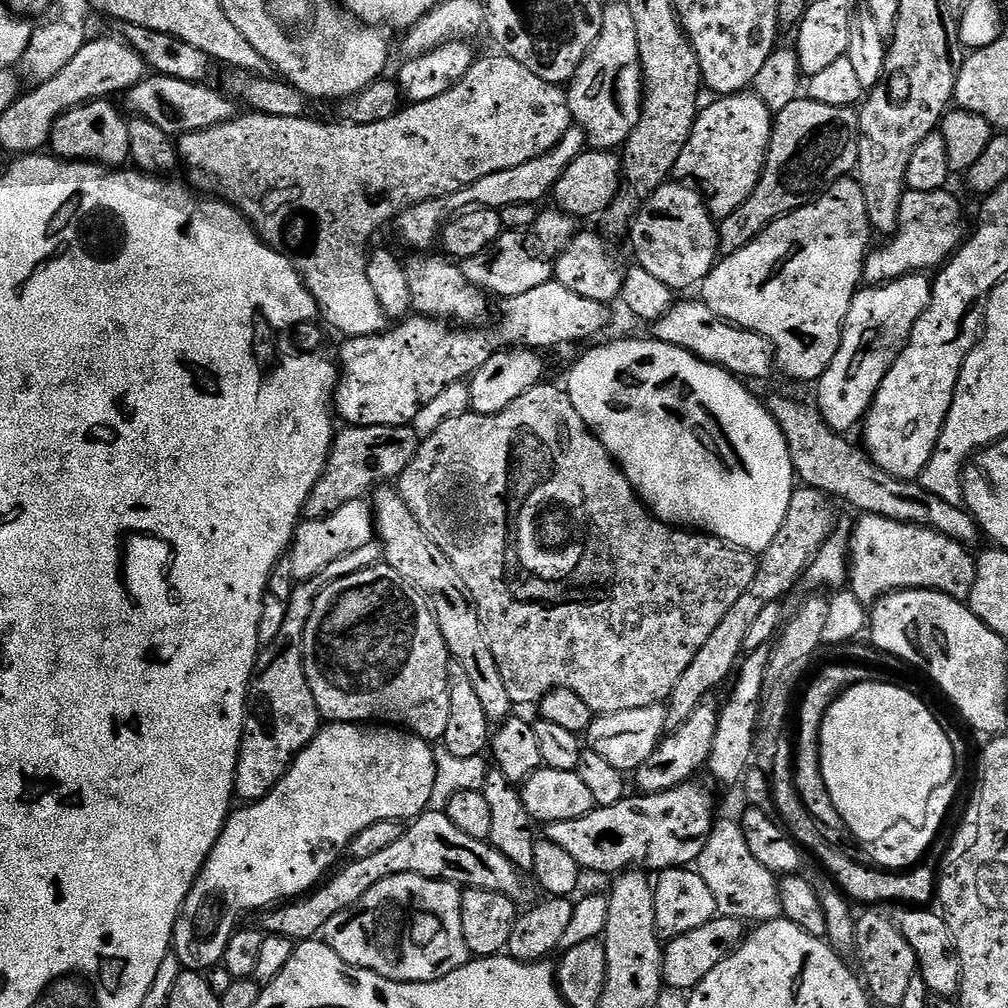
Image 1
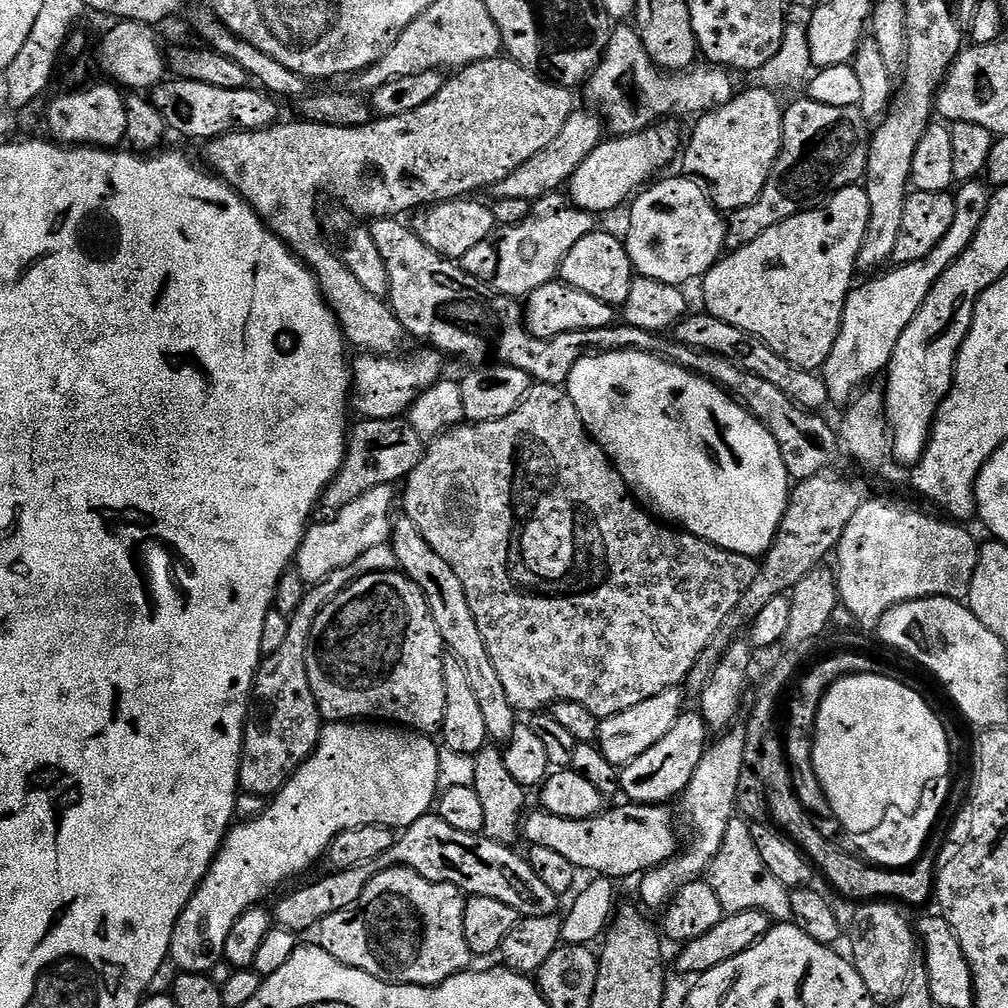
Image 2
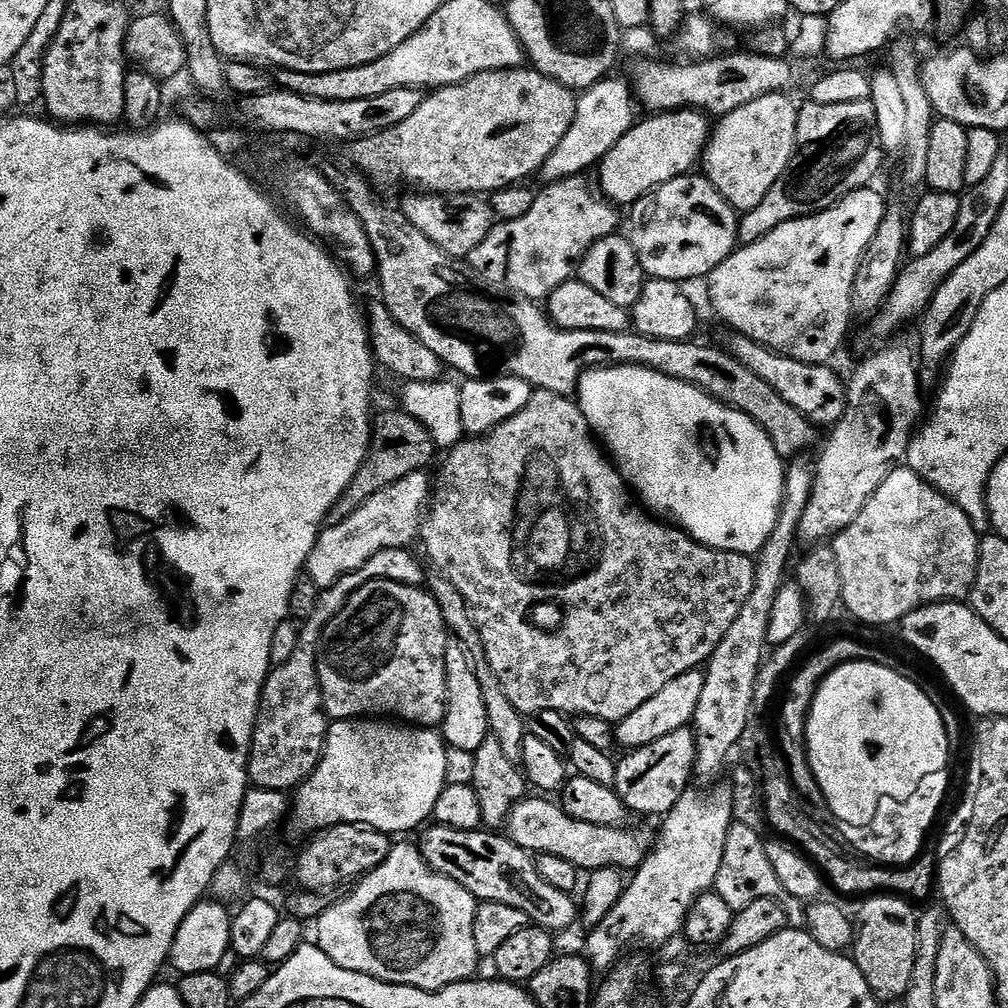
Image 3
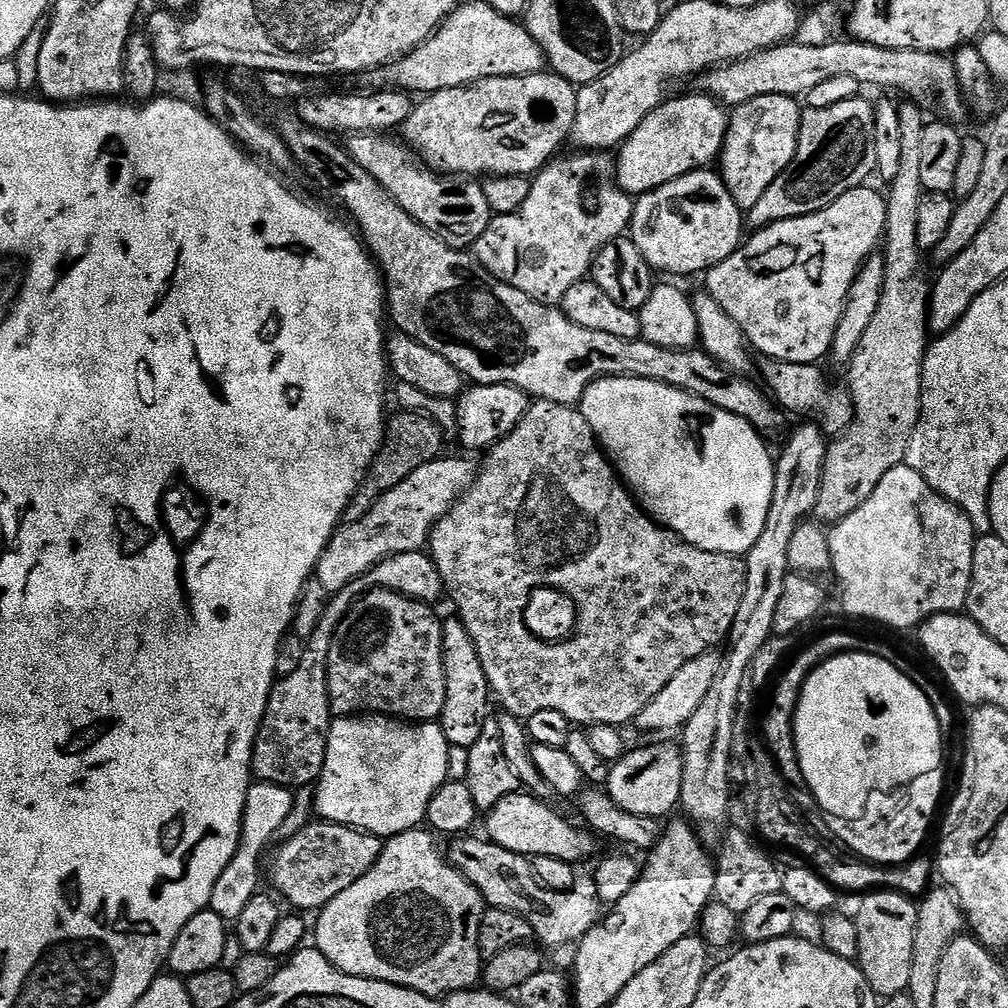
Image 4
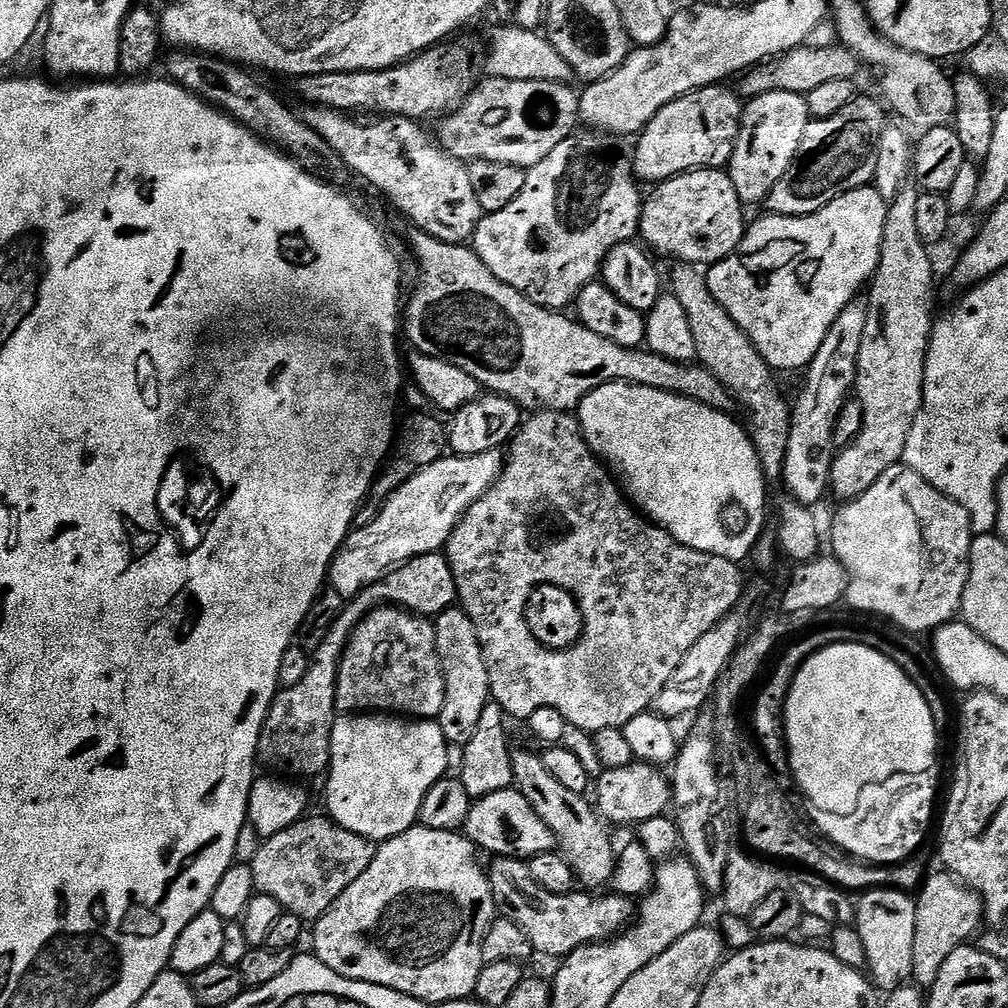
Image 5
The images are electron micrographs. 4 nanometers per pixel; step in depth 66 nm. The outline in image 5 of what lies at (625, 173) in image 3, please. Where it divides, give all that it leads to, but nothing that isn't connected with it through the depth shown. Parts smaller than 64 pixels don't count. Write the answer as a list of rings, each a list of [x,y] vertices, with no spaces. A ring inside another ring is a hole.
[[[713,86],[711,88],[699,88],[696,92],[686,94],[677,100],[671,100],[654,118],[646,125],[643,132],[639,133],[640,140],[634,144],[632,166],[637,181],[652,180],[651,182],[663,182],[672,176],[681,176],[684,172],[694,172],[698,168],[719,168],[727,165],[728,159],[734,154],[734,146],[740,129],[740,114],[742,100],[735,91],[728,86]]]

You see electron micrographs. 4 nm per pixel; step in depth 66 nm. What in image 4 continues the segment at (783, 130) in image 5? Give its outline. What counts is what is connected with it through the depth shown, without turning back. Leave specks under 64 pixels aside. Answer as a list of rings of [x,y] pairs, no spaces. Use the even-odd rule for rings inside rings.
[[[766,94],[731,109],[718,171],[741,210],[755,206],[766,194],[770,182],[792,164],[800,133],[800,104],[799,99],[790,96]]]

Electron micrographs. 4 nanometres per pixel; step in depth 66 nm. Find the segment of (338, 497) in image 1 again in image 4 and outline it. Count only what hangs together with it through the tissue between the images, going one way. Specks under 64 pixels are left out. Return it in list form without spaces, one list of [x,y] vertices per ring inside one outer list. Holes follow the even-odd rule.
[[[403,410],[397,411],[397,413],[393,420],[391,417],[387,421],[382,446],[368,468],[368,475],[360,483],[359,490],[346,506],[344,524],[362,522],[362,518],[366,518],[366,514],[376,505],[380,497],[390,490],[394,490],[394,486],[398,486],[398,482],[406,482],[406,478],[410,478],[410,474],[414,474],[414,470],[418,470],[418,466],[437,459],[441,455],[440,447],[443,446],[445,437],[431,416],[423,412],[405,412]]]

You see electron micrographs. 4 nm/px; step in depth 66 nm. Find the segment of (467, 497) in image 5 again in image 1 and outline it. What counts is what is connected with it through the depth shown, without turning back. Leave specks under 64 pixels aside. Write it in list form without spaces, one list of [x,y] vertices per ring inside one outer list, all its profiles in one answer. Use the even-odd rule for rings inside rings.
[[[367,499],[346,502],[342,510],[334,510],[334,514],[326,518],[304,520],[297,524],[296,533],[293,534],[291,545],[286,553],[286,561],[296,582],[309,580],[322,574],[322,570],[326,570],[330,562],[342,558],[342,554],[350,554],[350,550],[359,550],[362,546],[373,543],[373,540],[373,505]]]

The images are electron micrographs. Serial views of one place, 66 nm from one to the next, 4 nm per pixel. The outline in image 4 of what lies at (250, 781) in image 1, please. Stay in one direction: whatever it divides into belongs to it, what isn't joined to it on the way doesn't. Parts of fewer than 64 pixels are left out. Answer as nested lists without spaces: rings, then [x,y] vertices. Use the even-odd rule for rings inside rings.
[[[424,550],[394,554],[381,564],[374,565],[365,576],[359,576],[354,587],[335,593],[328,609],[322,614],[316,633],[306,641],[300,665],[294,674],[279,677],[268,695],[268,705],[252,751],[252,770],[257,781],[299,790],[307,784],[308,787],[315,785],[320,779],[322,766],[326,762],[328,731],[334,719],[328,697],[329,637],[352,609],[358,593],[363,594],[374,588],[385,588],[429,606],[435,605],[435,600],[445,595],[442,574],[438,572],[431,555]]]

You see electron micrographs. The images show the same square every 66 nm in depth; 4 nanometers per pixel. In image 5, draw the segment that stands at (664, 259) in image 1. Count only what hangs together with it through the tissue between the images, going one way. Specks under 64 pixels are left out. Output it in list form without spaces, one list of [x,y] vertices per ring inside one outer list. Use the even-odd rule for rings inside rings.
[[[698,168],[694,172],[684,172],[681,176],[672,176],[669,180],[657,183],[655,188],[656,193],[649,200],[647,197],[640,209],[639,231],[639,235],[644,236],[643,243],[653,253],[661,252],[664,256],[673,256],[673,261],[676,262],[711,266],[736,251],[746,231],[746,208],[740,203],[738,190],[734,190],[734,182],[730,182],[727,171],[719,168]]]

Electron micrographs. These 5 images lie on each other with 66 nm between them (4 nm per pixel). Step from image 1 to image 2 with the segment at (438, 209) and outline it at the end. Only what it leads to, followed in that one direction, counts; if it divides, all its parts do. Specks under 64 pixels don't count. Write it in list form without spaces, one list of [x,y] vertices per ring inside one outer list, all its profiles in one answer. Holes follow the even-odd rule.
[[[574,110],[566,126],[562,126],[562,134],[558,134],[558,138],[554,138],[554,142],[546,146],[546,150],[538,150],[538,154],[534,154],[530,162],[522,162],[522,166],[518,166],[514,174],[510,174],[502,182],[493,184],[490,189],[491,195],[494,194],[496,200],[526,199],[535,202],[550,192],[560,192],[567,185],[574,170],[578,170],[578,166],[586,162],[589,154],[606,136],[606,128],[601,117],[595,111],[587,111]]]

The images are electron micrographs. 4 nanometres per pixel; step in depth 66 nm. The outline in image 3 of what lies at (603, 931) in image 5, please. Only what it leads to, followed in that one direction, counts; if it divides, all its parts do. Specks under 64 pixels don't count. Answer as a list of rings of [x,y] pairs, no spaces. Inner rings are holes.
[[[438,823],[425,827],[420,834],[418,847],[432,871],[454,878],[454,882],[470,890],[477,901],[489,900],[514,906],[514,910],[522,910],[535,927],[545,928],[553,934],[559,934],[563,928],[577,923],[577,901],[572,901],[569,893],[554,890],[554,886],[544,881],[536,869],[533,853],[519,848],[507,835],[492,830],[450,830]]]

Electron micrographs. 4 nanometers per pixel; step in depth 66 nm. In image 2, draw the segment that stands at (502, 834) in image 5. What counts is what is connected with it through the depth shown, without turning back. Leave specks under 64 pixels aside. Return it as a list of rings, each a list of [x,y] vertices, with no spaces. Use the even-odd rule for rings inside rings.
[[[624,802],[621,808],[611,808],[585,820],[567,820],[558,818],[558,814],[532,810],[524,817],[522,836],[531,846],[546,846],[564,855],[574,862],[577,870],[584,871],[585,868],[592,872],[590,874],[607,877],[613,882],[620,882],[627,876],[639,877],[677,855],[681,844],[676,837],[676,820],[672,817],[671,807]]]

